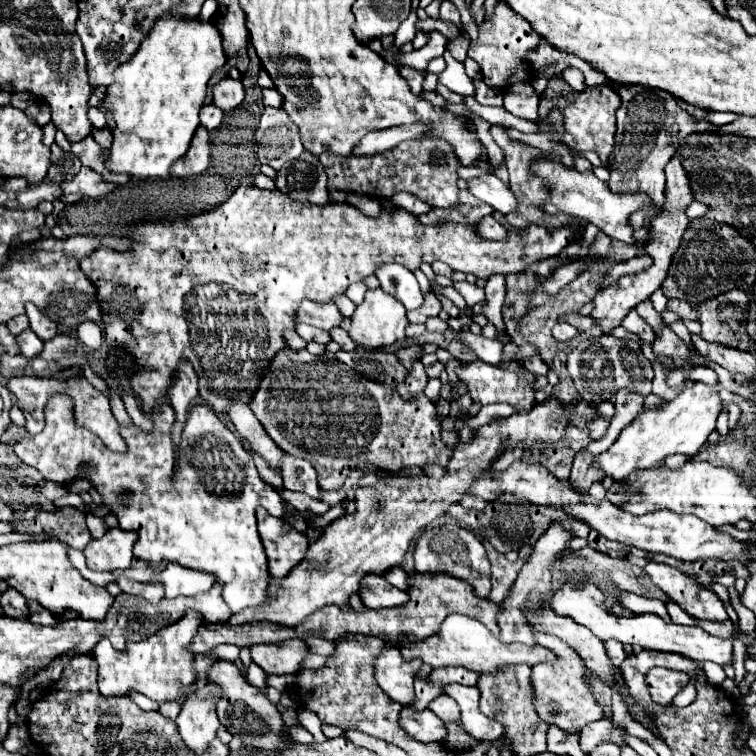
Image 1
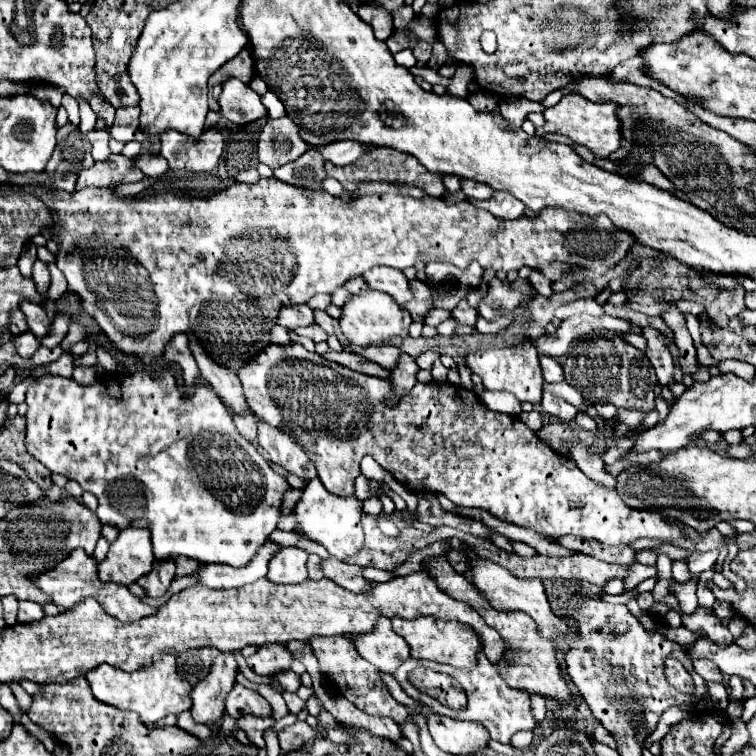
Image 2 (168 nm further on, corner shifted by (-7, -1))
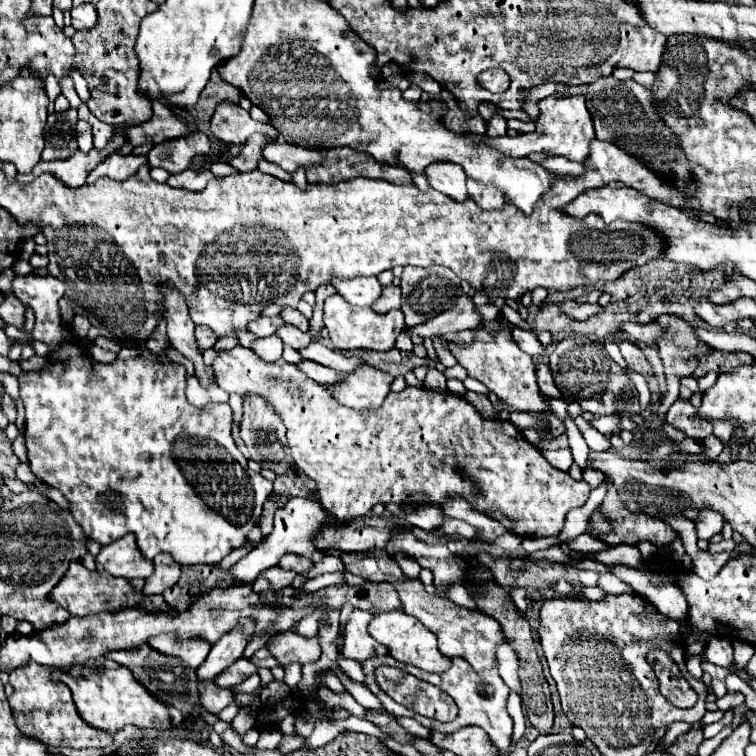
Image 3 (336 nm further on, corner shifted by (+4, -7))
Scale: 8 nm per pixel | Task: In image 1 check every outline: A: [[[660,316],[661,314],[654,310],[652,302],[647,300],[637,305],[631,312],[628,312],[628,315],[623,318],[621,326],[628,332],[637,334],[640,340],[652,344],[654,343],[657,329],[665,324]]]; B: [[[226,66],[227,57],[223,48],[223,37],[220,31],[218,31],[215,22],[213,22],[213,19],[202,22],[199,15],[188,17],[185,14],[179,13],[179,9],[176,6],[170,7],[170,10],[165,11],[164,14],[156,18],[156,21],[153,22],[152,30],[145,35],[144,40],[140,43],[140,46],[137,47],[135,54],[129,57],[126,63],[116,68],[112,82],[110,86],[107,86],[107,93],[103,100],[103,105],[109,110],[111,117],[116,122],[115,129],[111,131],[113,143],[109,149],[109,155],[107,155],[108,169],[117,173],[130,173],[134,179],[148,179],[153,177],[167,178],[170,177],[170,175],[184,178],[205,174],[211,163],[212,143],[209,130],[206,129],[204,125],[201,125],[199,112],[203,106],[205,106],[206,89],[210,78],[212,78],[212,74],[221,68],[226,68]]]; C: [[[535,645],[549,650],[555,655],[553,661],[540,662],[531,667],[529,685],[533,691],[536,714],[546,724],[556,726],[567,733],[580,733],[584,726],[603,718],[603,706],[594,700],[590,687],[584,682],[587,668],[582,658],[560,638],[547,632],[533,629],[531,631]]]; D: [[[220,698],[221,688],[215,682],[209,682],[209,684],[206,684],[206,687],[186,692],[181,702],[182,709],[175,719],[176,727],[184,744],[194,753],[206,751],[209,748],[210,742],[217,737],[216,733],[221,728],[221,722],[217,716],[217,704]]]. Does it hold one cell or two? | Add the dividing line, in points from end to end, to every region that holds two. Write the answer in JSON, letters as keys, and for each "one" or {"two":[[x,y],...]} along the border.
{"A":{"two":[[634,309],[644,320],[655,332]]},"B":{"two":[[200,124],[190,140],[187,151],[170,167],[171,174]]},"C":"one","D":"one"}

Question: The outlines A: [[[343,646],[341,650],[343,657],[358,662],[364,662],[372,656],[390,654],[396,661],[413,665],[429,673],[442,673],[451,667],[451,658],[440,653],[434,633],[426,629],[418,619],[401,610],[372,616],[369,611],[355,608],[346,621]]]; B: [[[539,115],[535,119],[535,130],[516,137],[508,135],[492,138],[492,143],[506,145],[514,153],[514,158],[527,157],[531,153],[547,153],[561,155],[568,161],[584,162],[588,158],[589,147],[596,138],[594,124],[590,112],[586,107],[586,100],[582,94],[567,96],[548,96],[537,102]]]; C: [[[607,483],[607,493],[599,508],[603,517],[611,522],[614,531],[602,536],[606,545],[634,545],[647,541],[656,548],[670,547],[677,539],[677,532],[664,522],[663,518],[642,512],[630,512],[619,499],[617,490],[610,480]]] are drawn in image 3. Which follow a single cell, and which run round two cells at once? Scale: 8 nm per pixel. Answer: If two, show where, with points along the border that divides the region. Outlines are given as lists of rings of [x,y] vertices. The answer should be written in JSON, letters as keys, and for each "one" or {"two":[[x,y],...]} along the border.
{"A":{"two":[[372,616],[367,622],[367,632],[375,640],[383,644],[389,653]]},"B":"one","C":"one"}

